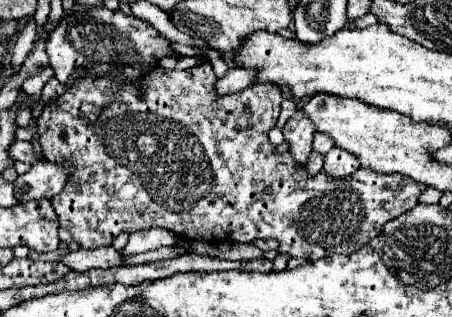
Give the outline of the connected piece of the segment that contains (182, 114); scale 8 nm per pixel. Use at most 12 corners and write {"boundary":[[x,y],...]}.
{"boundary":[[85,75],[37,119],[85,249],[351,255],[425,185],[309,175],[281,91]]}

